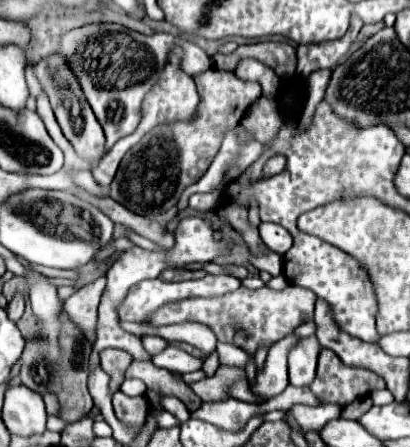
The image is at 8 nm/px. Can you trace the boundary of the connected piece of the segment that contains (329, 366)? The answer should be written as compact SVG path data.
M322 350L318 358L318 372L310 388L324 402L346 406L356 398L386 388L386 382L372 370L346 366L334 352Z

